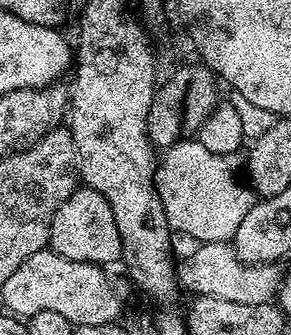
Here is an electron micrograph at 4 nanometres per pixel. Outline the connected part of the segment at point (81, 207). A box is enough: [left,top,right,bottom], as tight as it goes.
[50,188,123,267]

